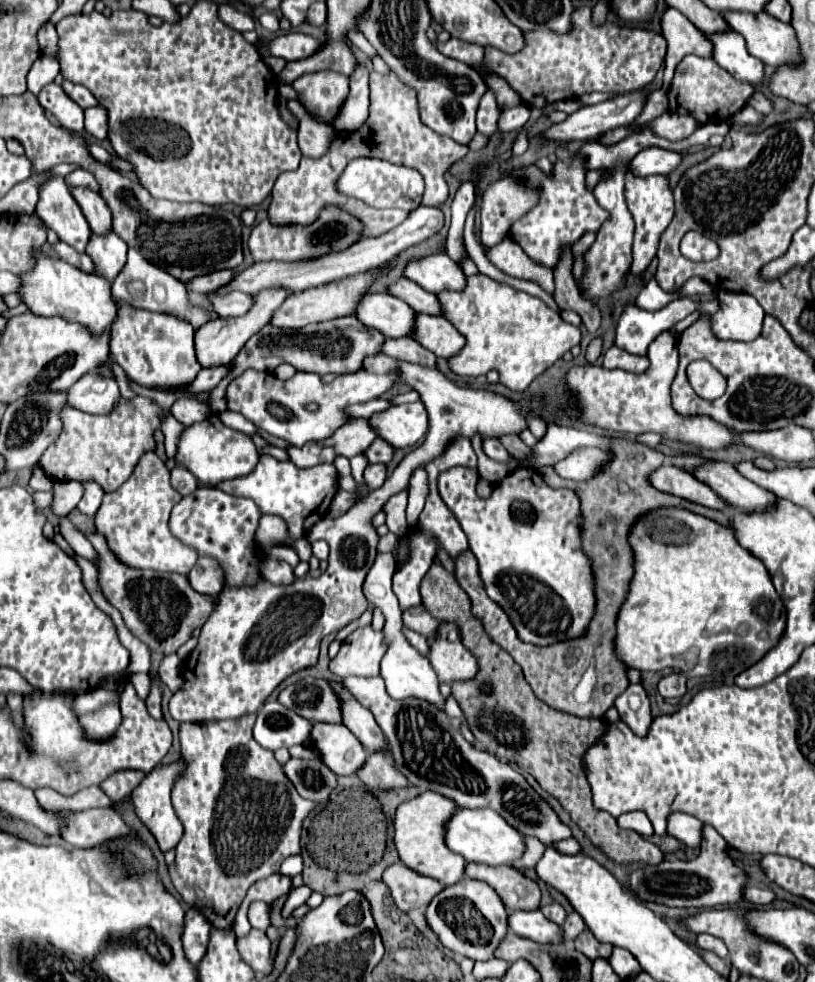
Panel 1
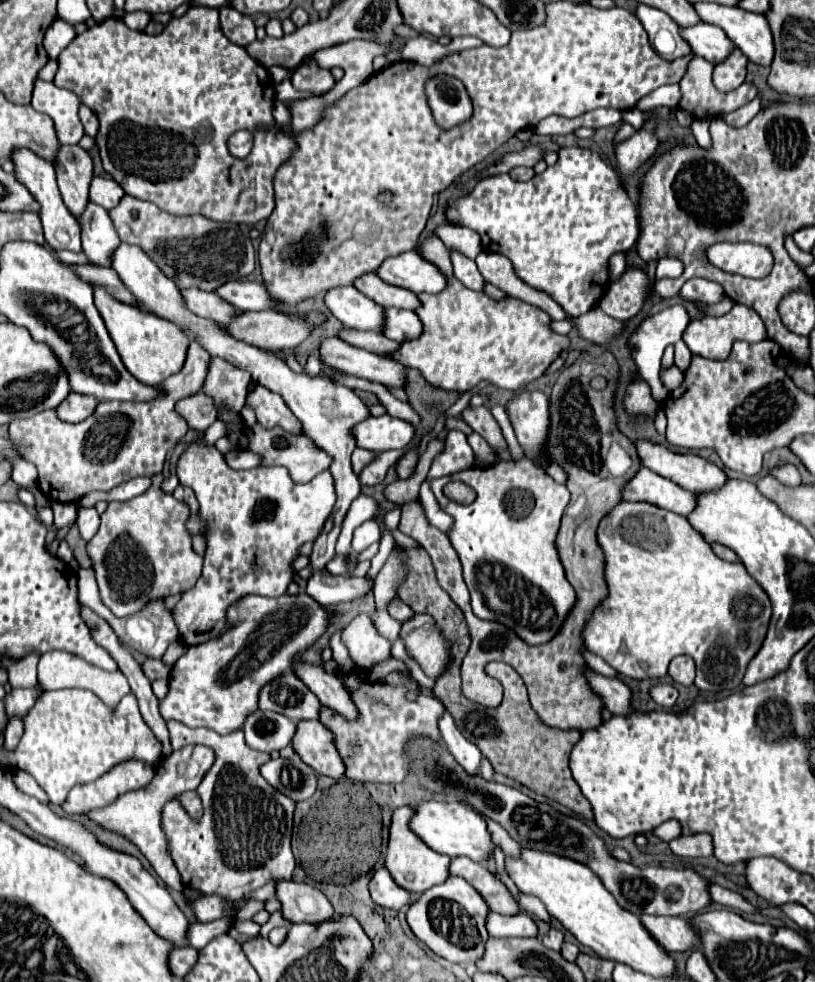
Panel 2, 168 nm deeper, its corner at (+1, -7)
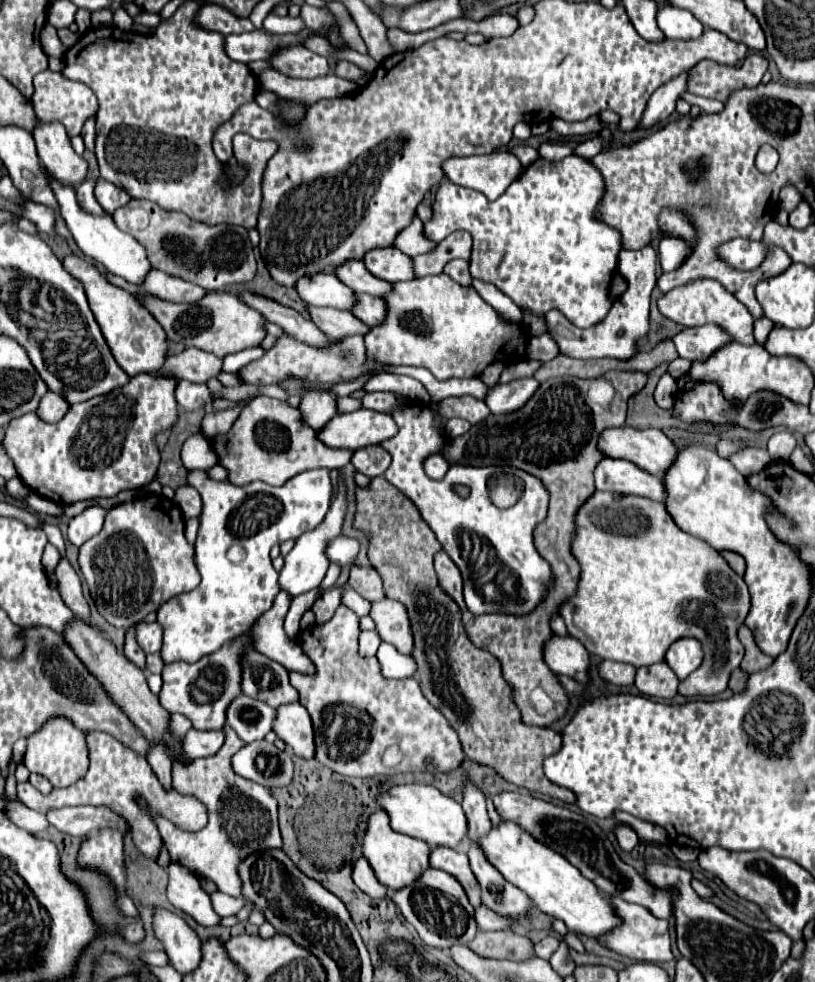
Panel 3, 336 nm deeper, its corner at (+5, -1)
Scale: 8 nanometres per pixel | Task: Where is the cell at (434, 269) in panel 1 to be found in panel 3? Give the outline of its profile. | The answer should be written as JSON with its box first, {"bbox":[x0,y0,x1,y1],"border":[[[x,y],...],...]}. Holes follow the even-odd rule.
{"bbox":[363,246,413,282],"border":[[[393,246],[385,248],[373,248],[363,256],[363,264],[367,270],[385,280],[385,282],[401,282],[401,280],[413,280],[413,262],[407,254],[399,252]]]}

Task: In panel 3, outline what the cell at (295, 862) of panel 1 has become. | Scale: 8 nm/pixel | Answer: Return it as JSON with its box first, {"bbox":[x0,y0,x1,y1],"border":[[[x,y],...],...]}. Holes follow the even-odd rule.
{"bbox":[211,894,245,918],"border":[[[211,894],[211,902],[213,902],[213,910],[223,918],[223,916],[235,916],[241,906],[245,904],[243,898],[229,898],[227,894]]]}

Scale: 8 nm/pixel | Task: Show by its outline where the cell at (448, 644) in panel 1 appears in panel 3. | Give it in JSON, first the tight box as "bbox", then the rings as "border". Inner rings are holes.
{"bbox":[369,598,413,654],"border":[[[383,598],[371,604],[369,616],[375,622],[375,630],[383,642],[389,642],[397,648],[399,654],[411,654],[413,636],[409,626],[409,616],[401,602]]]}

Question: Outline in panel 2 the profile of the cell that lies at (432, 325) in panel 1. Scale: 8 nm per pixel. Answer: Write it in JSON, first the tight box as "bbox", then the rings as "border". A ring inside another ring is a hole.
{"bbox":[385,308,423,342],"border":[[[387,308],[385,310],[385,336],[389,336],[395,342],[405,342],[421,336],[423,324],[419,316],[413,310],[397,310]]]}

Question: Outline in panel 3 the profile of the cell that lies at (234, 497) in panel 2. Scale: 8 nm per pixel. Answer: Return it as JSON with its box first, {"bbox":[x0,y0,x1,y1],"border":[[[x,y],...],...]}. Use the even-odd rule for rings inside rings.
{"bbox":[157,468,333,664],"border":[[[325,468],[301,472],[291,480],[287,480],[281,488],[273,488],[265,482],[251,482],[239,488],[229,482],[209,480],[209,476],[205,476],[203,470],[189,472],[187,480],[193,488],[197,488],[197,492],[203,498],[203,512],[199,516],[201,526],[195,542],[195,564],[201,574],[201,584],[191,592],[171,598],[157,612],[157,622],[163,626],[163,648],[161,648],[163,664],[171,662],[193,664],[199,658],[213,654],[213,650],[219,650],[225,642],[245,634],[253,624],[253,618],[257,618],[257,614],[263,614],[273,606],[273,600],[279,590],[277,590],[277,570],[273,568],[269,558],[271,546],[283,544],[285,540],[297,540],[301,534],[315,530],[323,522],[329,510],[329,498],[333,492],[329,470]],[[233,544],[245,550],[245,558],[237,564],[227,558],[227,550]]]}

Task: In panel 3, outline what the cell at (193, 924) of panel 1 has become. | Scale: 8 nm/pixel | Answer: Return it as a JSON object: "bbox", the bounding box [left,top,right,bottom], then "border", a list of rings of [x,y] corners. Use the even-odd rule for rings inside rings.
{"bbox":[139,952,169,966],"border":[[[141,952],[139,958],[149,966],[167,966],[169,958],[165,952]]]}

